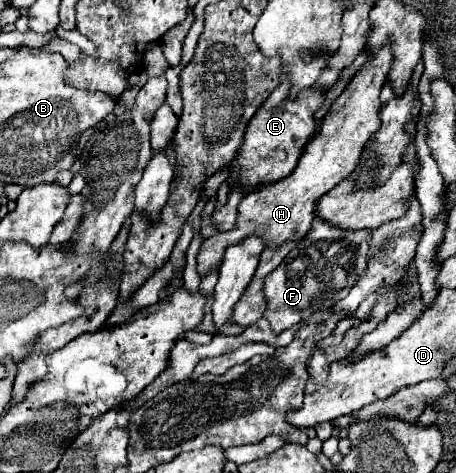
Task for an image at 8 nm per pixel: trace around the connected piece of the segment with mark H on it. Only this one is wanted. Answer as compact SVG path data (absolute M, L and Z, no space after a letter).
M382 45L376 53L372 53L366 63L360 67L360 71L352 77L352 81L348 83L348 87L344 89L344 93L332 103L330 111L326 113L324 121L322 121L322 127L320 127L320 133L306 145L296 169L276 181L276 183L268 183L268 185L260 185L258 189L250 191L244 201L240 203L240 213L238 213L238 225L234 231L226 231L226 233L218 233L210 239L206 239L200 247L200 253L198 253L198 273L204 275L210 267L214 267L218 261L222 261L224 257L224 249L228 245L232 245L232 241L240 241L252 233L260 233L260 237L266 241L266 245L270 247L278 247L282 245L284 241L294 241L294 239L302 239L310 229L312 229L312 221L314 221L314 211L316 211L316 203L318 199L328 193L332 187L336 187L348 173L354 171L354 167L358 165L360 157L362 157L362 151L366 147L366 143L372 139L372 135L380 129L380 109L382 109L382 103L380 103L380 89L382 85L386 83L388 79L388 71L392 67L392 61L394 61L394 55L392 55L392 49L390 45Z

